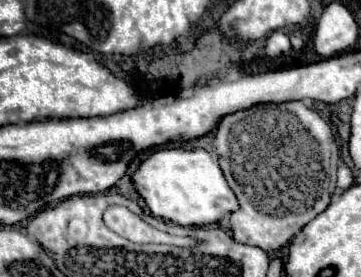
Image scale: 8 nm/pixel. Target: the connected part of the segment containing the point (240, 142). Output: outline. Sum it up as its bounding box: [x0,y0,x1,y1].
[215,100,339,252]

